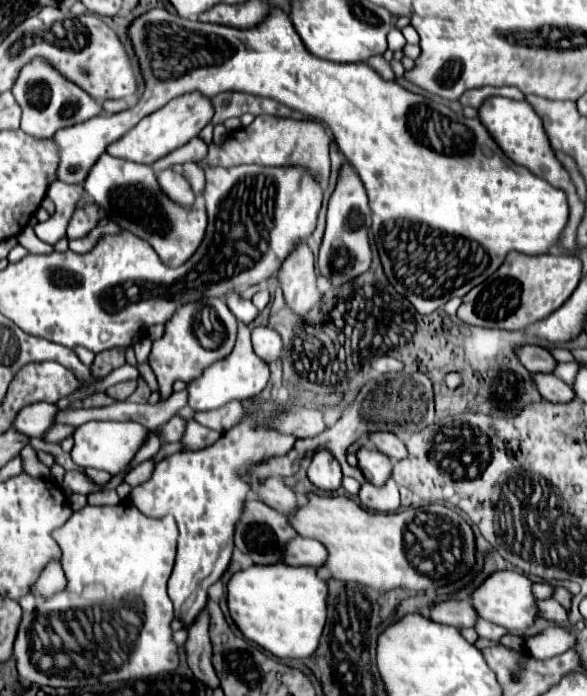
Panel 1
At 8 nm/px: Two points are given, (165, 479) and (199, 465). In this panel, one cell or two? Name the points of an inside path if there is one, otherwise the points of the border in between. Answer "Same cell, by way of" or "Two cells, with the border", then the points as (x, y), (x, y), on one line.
Same cell, by way of (181, 469)

